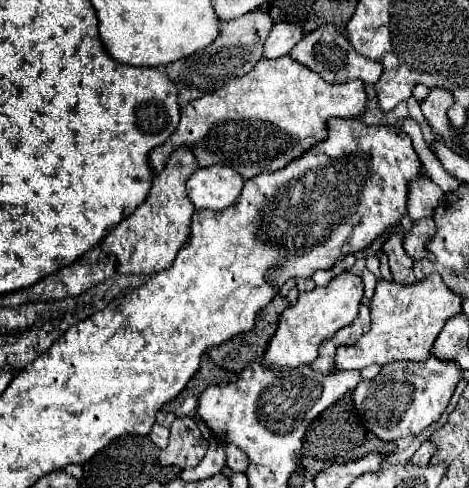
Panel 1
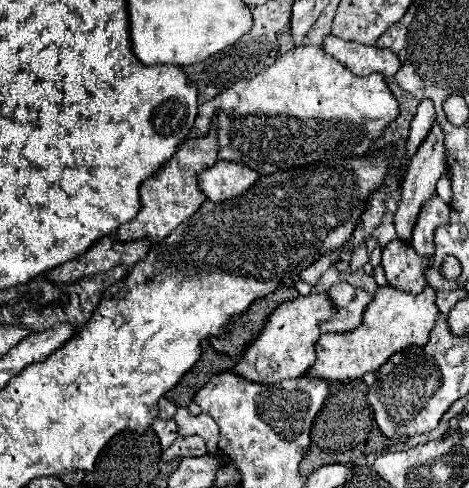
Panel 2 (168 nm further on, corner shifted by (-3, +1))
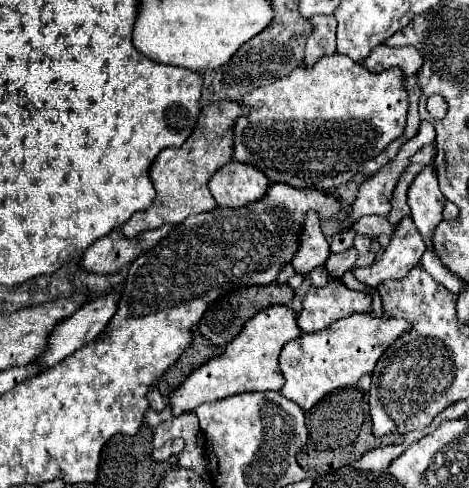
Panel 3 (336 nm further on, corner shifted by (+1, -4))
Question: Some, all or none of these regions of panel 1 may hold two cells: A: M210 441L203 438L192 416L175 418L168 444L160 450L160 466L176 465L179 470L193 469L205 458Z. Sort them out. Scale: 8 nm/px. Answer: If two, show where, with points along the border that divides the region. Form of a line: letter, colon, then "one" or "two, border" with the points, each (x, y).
A: one

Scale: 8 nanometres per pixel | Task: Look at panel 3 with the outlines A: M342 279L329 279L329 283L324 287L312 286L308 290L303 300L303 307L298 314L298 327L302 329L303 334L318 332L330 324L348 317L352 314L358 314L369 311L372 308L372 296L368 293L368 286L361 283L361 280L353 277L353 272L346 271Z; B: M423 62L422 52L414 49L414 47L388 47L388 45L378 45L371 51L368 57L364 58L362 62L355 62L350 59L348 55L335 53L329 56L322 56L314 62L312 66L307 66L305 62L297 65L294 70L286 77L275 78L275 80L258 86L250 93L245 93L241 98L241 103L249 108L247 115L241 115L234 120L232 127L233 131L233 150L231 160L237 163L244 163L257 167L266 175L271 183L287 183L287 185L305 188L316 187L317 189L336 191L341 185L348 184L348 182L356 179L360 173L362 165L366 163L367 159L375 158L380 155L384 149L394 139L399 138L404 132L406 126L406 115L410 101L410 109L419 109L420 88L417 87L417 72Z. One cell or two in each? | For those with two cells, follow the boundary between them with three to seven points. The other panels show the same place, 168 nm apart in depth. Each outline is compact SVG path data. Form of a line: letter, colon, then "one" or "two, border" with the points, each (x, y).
A: two, border (339, 279), (350, 289), (367, 292)
B: two, border (359, 62), (370, 72), (395, 67), (399, 69), (404, 79), (403, 85), (408, 101)

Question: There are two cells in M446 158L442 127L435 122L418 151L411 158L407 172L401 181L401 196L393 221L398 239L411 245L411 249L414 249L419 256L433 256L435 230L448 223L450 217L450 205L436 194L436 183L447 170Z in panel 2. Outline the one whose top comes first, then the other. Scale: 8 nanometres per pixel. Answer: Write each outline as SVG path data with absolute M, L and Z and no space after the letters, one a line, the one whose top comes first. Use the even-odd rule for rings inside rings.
M437 122L432 125L428 136L422 141L422 145L419 146L418 151L414 153L410 163L407 167L407 172L401 181L401 196L398 201L398 207L394 215L394 228L398 239L408 245L411 245L411 238L413 228L416 225L416 221L422 203L426 202L432 196L437 195L436 183L439 178L447 170L446 167L446 150L443 145L443 132L442 127Z
M435 195L422 203L416 225L413 228L411 249L419 256L432 257L435 252L435 230L448 223L450 205Z

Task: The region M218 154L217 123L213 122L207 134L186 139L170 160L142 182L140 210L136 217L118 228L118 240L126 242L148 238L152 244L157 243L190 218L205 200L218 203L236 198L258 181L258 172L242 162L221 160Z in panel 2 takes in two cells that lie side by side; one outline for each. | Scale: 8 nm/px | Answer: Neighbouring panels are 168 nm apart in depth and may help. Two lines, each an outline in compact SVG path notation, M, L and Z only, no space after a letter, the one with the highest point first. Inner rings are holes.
M213 122L210 131L204 136L188 138L180 144L170 160L163 163L154 175L144 180L140 186L141 207L136 217L117 230L116 237L121 242L148 238L157 243L190 218L202 203L207 200L206 194L198 184L199 173L214 166L219 159L217 123Z
M218 159L214 166L199 173L198 184L212 202L224 202L240 196L258 181L260 174L242 164Z

